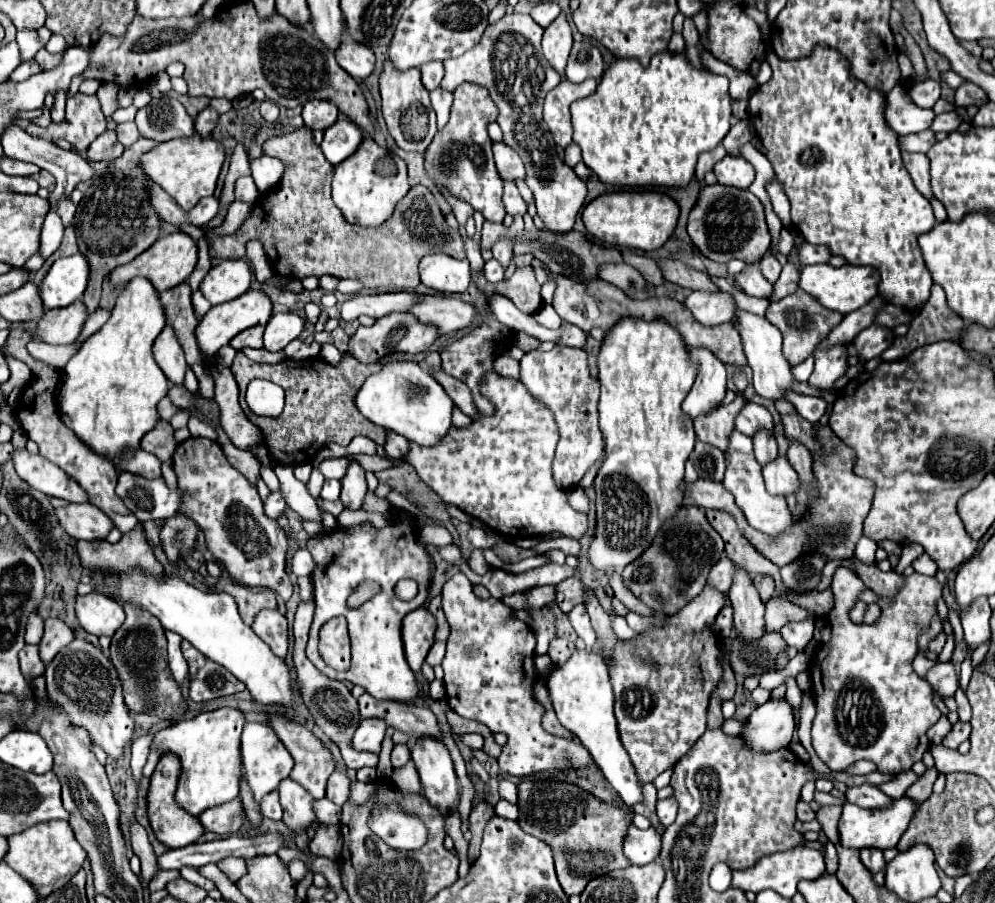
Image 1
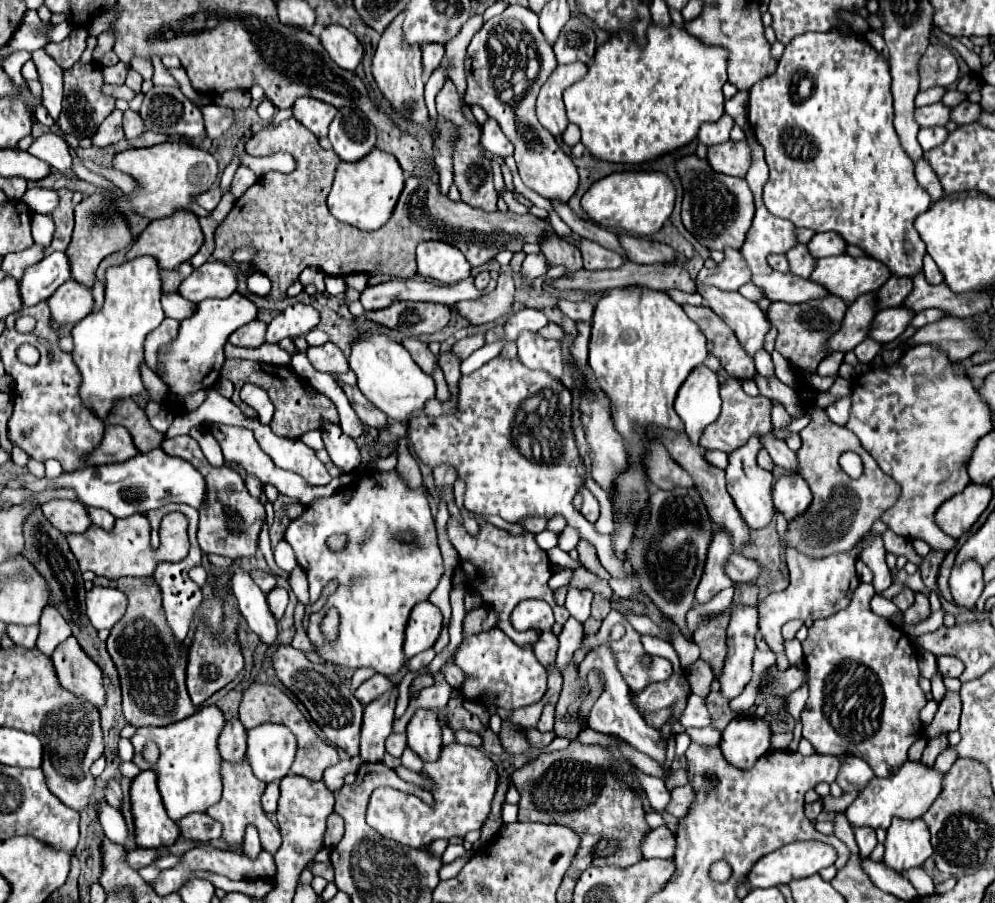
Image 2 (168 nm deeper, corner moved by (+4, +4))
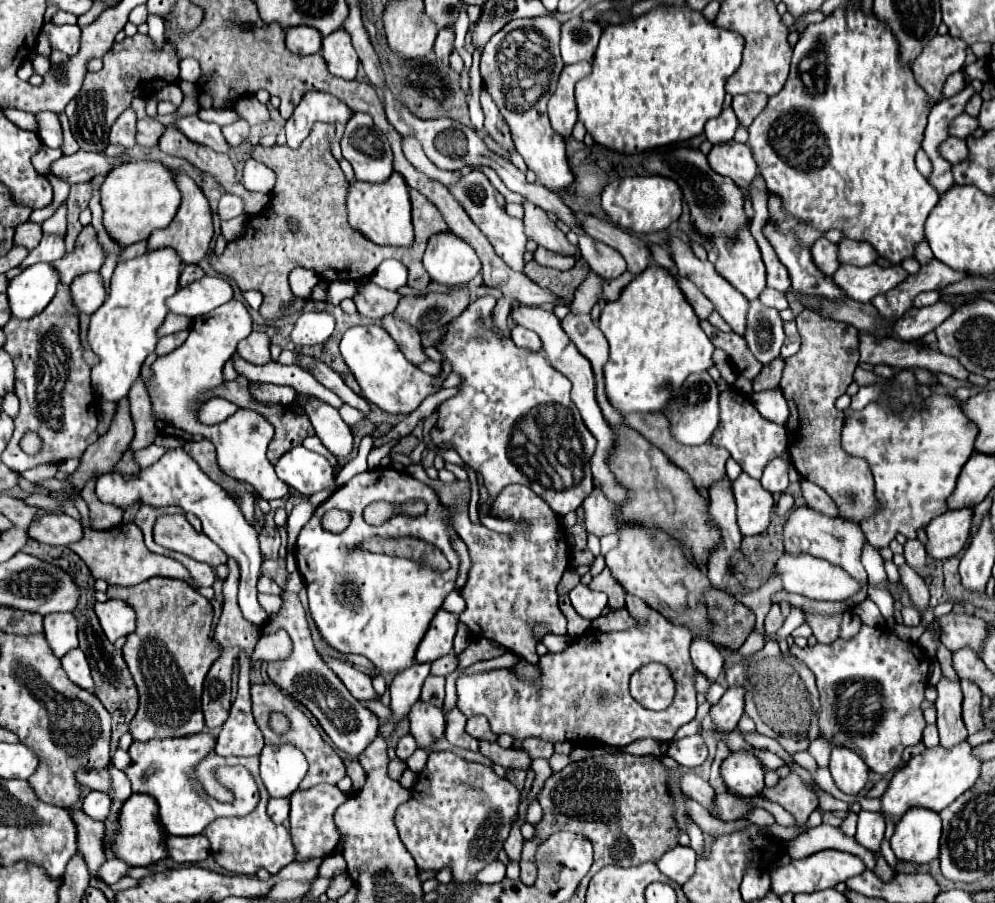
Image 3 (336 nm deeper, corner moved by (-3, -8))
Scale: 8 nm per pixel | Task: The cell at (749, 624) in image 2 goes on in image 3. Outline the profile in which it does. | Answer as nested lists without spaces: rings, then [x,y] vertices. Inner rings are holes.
[[[728,687],[724,697],[710,709],[712,723],[730,733],[736,729],[742,713],[744,713],[744,689],[742,687]]]

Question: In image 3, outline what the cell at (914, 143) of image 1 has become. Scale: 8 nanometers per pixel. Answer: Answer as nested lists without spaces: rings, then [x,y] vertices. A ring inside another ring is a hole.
[[[950,137],[948,141],[942,143],[940,153],[942,153],[942,157],[946,157],[952,165],[958,165],[958,163],[962,163],[962,161],[968,157],[968,147],[966,147],[966,141],[964,141],[964,139]]]

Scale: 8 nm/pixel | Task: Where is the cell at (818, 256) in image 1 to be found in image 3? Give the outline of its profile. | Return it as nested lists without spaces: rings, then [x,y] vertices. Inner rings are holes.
[[[844,239],[840,241],[840,263],[852,263],[858,267],[866,267],[876,263],[878,253],[870,243],[864,241],[854,241],[854,239]]]

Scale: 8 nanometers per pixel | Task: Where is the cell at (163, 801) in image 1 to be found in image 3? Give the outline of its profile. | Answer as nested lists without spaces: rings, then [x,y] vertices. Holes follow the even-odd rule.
[[[130,795],[128,801],[124,801],[120,813],[118,813],[118,827],[116,835],[110,843],[110,849],[120,861],[126,861],[130,867],[148,867],[160,859],[164,859],[166,853],[166,843],[164,843],[164,831],[158,823],[158,809],[156,801],[150,799],[148,795]]]

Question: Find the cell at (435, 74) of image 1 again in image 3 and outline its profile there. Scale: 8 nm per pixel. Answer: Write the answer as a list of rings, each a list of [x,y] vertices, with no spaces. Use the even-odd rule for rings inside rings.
[[[442,27],[438,31],[436,43],[434,43],[434,51],[440,59],[448,59],[448,55],[454,49],[454,29],[452,27]]]

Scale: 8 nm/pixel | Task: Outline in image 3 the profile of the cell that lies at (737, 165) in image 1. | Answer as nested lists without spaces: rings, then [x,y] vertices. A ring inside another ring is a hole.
[[[736,141],[714,145],[708,153],[708,163],[722,177],[730,177],[740,189],[746,189],[758,175],[758,165],[750,153],[750,147]]]

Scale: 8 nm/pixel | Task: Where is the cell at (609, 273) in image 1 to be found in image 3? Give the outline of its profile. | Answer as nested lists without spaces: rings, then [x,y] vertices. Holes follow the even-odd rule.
[[[580,235],[578,245],[580,245],[582,257],[588,261],[590,269],[594,269],[606,281],[614,279],[614,277],[618,277],[618,275],[622,275],[626,271],[624,257],[620,257],[620,253],[610,249],[606,243],[594,241],[588,235]]]

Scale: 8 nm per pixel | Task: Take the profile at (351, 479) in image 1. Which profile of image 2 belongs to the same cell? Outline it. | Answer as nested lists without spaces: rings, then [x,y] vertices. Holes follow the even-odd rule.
[[[327,425],[327,429],[323,429],[323,441],[331,461],[341,469],[343,475],[353,475],[359,469],[361,465],[359,447],[351,437],[347,437],[341,431],[339,425]]]

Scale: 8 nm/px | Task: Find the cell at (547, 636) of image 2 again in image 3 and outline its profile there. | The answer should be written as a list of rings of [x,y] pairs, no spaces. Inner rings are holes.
[[[626,595],[626,609],[638,621],[634,627],[612,633],[588,629],[562,653],[546,653],[540,657],[538,681],[518,679],[510,669],[458,677],[458,709],[466,717],[484,715],[492,733],[508,733],[520,741],[538,737],[550,743],[594,741],[624,747],[636,739],[652,737],[668,743],[696,715],[696,669],[688,655],[692,635],[686,627],[676,627],[666,621],[636,595]],[[646,663],[662,663],[672,673],[676,695],[666,711],[650,711],[630,695],[630,677]]]

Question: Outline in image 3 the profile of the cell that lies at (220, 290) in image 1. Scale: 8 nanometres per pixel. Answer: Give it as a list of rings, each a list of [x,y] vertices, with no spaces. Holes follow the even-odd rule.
[[[208,277],[190,283],[188,287],[180,287],[170,299],[166,299],[166,307],[174,315],[186,315],[190,319],[206,315],[216,307],[228,303],[232,299],[232,287],[222,277]]]

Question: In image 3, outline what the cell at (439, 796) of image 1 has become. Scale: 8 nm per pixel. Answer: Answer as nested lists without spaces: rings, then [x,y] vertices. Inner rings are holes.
[[[418,699],[412,705],[412,709],[408,713],[408,719],[410,719],[410,733],[414,735],[416,743],[422,749],[428,751],[428,747],[436,739],[444,737],[444,725],[446,725],[444,713],[442,713],[442,709],[434,707],[432,703]]]

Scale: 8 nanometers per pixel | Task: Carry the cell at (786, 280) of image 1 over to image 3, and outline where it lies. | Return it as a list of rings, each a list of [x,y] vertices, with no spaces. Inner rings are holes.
[[[820,237],[812,245],[812,257],[814,257],[818,269],[822,269],[822,273],[826,273],[826,275],[834,275],[834,271],[840,267],[838,243],[828,241],[826,237]]]

